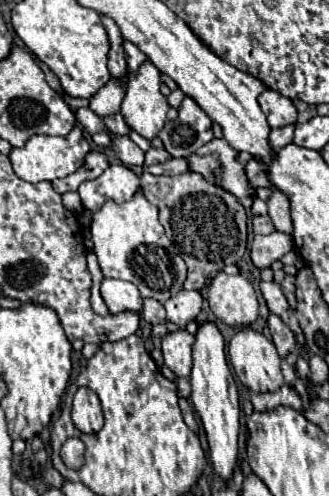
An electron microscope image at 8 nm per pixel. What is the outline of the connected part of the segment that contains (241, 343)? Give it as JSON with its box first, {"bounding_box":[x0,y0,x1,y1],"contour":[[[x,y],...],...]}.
{"bounding_box":[229,328,283,392],"contour":[[[253,328],[237,330],[229,342],[229,360],[251,392],[277,392],[283,386],[281,358],[273,342]]]}

